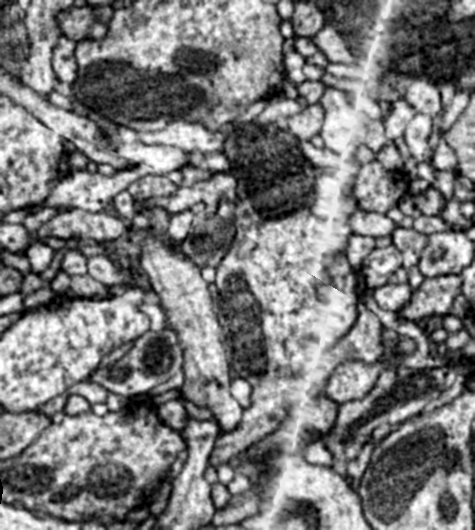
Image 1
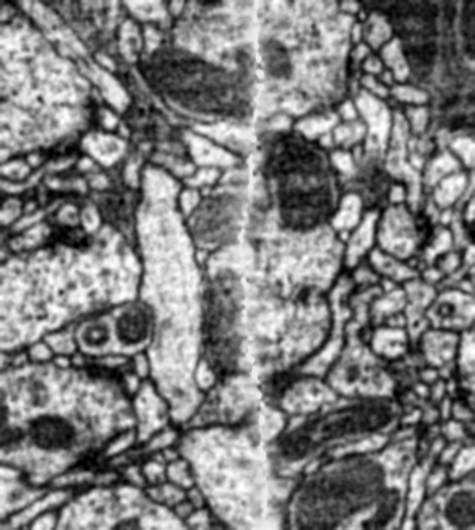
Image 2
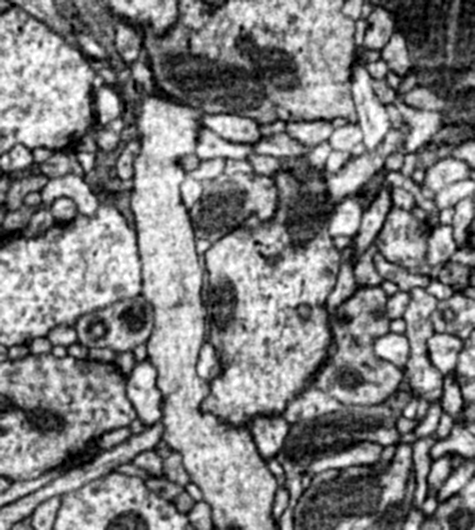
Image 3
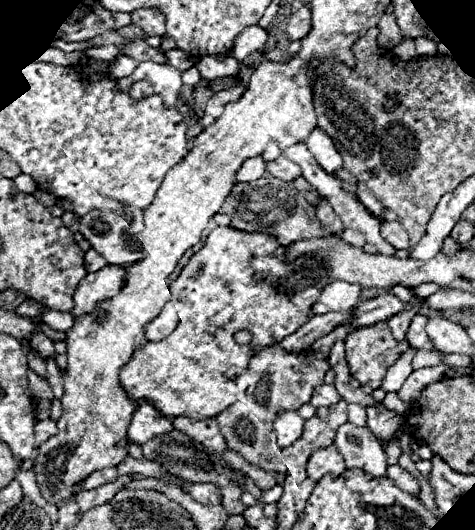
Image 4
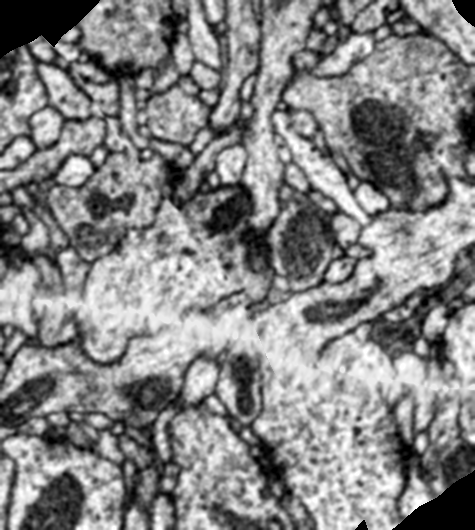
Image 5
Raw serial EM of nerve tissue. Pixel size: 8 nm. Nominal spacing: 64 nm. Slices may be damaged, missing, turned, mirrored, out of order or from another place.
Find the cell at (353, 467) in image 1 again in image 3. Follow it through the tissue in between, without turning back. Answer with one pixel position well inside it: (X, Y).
(282, 498)

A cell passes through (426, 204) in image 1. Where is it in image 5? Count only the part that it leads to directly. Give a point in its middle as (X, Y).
(105, 98)

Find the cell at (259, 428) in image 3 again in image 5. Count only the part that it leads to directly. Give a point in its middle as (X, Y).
(55, 327)

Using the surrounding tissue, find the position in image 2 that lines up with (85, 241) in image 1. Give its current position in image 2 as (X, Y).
(90, 197)

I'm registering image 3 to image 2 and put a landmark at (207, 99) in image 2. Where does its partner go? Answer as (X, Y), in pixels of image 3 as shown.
(207, 92)

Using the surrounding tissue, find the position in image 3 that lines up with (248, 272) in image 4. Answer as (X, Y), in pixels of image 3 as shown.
(261, 265)

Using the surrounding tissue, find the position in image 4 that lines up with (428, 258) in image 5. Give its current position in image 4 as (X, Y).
(276, 83)

